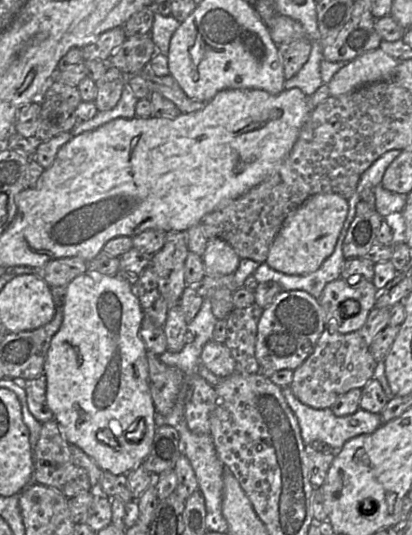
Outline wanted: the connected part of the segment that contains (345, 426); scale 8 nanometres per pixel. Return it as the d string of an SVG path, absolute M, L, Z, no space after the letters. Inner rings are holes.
M290 386L283 387L282 393L287 404L297 418L301 437L305 445L312 444L314 441L320 440L327 443L333 450L340 450L343 445L359 435L371 434L382 425L380 414L372 413L359 408L354 414L338 417L331 408L314 409L300 402L293 394Z

